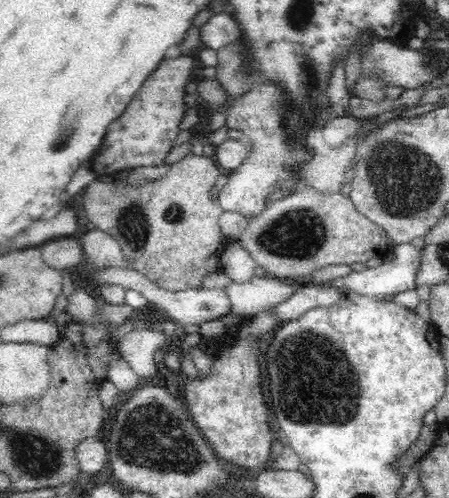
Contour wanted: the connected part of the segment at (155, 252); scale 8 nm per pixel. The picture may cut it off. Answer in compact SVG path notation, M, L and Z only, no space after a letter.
M190 154L170 164L166 173L161 180L143 184L139 188L107 183L111 194L104 196L99 196L99 184L89 184L85 198L82 198L83 216L87 217L89 224L95 224L96 229L112 236L120 244L124 260L129 261L133 269L141 272L146 280L153 282L158 288L170 293L187 288L202 288L200 282L204 276L221 272L220 256L228 244L218 225L219 215L223 212L219 197L214 201L209 197L209 192L212 192L223 172L213 157Z

